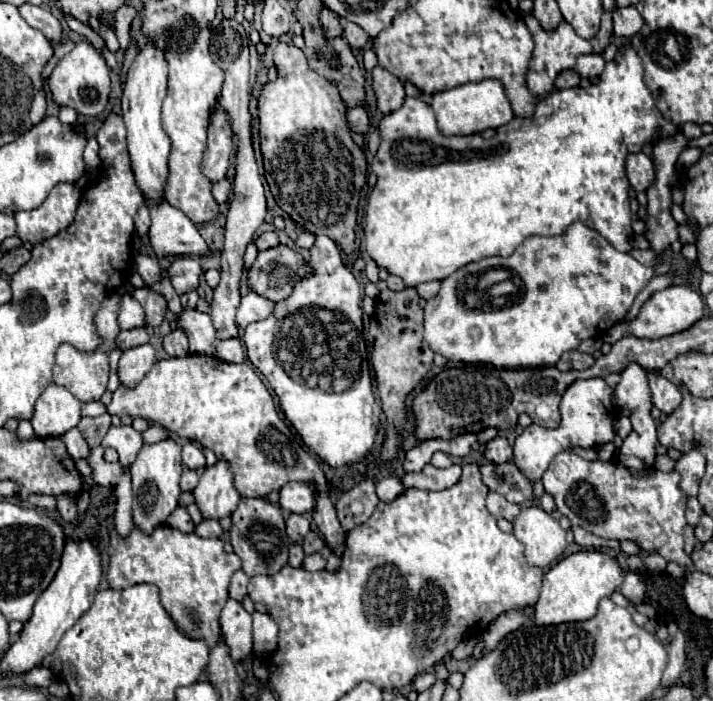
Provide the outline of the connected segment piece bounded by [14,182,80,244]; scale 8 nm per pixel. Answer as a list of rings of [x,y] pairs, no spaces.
[[[56,184],[40,208],[14,214],[16,236],[32,244],[52,238],[74,220],[78,202],[80,188],[76,184]]]

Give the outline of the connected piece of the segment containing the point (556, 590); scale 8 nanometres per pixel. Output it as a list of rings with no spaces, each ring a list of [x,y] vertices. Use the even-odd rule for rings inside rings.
[[[580,550],[566,558],[562,558],[556,566],[552,566],[542,580],[542,590],[534,606],[532,620],[538,626],[550,624],[564,624],[564,622],[578,622],[588,620],[596,614],[598,602],[604,596],[610,596],[614,590],[620,588],[624,576],[618,562],[598,550]]]

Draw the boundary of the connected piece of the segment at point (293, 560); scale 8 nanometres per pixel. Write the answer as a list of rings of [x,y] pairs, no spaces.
[[[290,544],[290,556],[288,556],[288,564],[290,564],[290,566],[294,566],[294,568],[300,568],[300,566],[302,566],[302,560],[304,560],[302,546],[300,546],[300,544]]]

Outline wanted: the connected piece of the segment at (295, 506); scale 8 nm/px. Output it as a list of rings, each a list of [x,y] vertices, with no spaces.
[[[286,482],[280,488],[280,506],[288,512],[310,512],[316,506],[316,486],[312,482]]]

